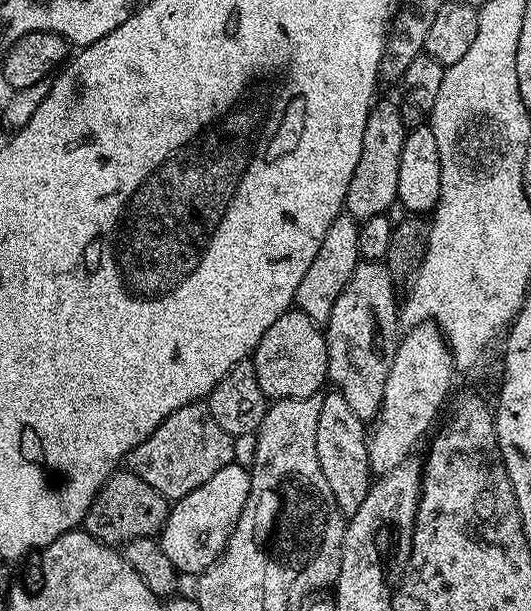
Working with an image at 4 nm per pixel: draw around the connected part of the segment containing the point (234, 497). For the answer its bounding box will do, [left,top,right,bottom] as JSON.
[158,462,250,574]

